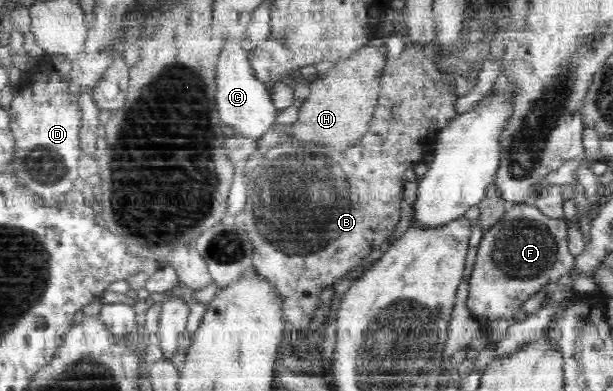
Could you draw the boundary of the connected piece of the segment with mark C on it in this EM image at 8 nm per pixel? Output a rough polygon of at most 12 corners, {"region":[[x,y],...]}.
{"region":[[227,42],[216,106],[232,135],[258,141],[276,123],[269,85]]}

